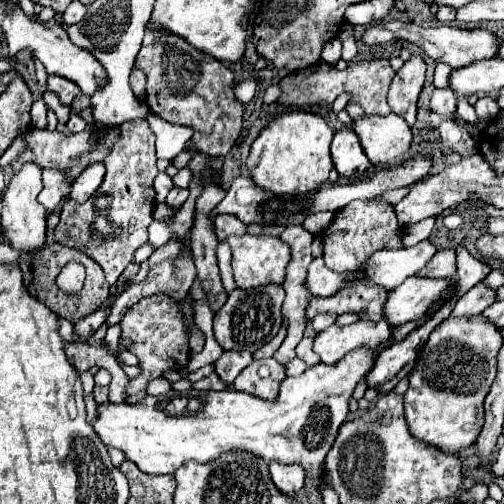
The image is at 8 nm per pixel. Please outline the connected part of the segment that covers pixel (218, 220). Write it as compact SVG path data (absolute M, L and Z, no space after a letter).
M216 214L214 224L216 224L216 236L220 242L226 242L228 236L246 234L246 224L234 214Z

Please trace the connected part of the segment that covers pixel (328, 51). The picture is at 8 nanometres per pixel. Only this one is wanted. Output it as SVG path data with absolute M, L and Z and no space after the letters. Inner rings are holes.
M334 38L332 42L328 42L328 44L324 46L324 50L322 50L322 60L328 62L328 64L332 64L332 66L336 66L338 60L340 60L340 54L342 54L342 42L340 42L340 38Z

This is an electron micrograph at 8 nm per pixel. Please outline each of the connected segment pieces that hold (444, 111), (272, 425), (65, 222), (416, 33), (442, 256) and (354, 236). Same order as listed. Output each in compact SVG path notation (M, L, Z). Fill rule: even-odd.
M436 88L430 98L430 110L444 118L454 118L456 116L456 94L448 88Z
M352 350L344 356L338 364L316 364L308 368L298 378L284 378L280 382L278 398L264 400L248 392L240 392L234 388L216 392L216 390L190 390L190 392L176 392L170 390L162 396L146 396L140 404L102 404L98 406L100 420L94 424L96 434L108 446L114 446L126 454L142 472L146 474L174 474L186 462L214 462L220 454L226 452L248 452L258 456L266 462L274 460L280 464L300 464L306 472L306 478L316 490L322 490L326 468L324 458L332 448L340 426L348 416L348 398L352 396L354 386L360 378L372 368L374 358L380 350Z
M132 120L120 126L122 136L112 146L108 158L104 158L106 176L102 186L84 204L66 200L60 212L60 224L54 236L60 244L72 246L96 260L108 284L114 284L122 270L130 264L134 252L148 242L148 226L154 220L154 186L152 180L158 174L156 168L156 134L146 120Z
M390 20L378 26L372 26L364 32L362 40L366 44L386 44L388 40L408 40L414 42L416 46L420 46L424 50L424 54L428 54L432 60L436 62L446 62L452 68L460 68L460 66L468 66L474 60L482 60L482 58L492 58L498 52L498 40L492 32L488 30L464 30L464 28L452 28L452 26L436 26L436 28L420 28L414 22L400 22L400 20Z
M440 250L434 254L432 262L420 270L420 276L430 276L430 278L444 278L444 276L454 276L456 272L456 250Z
M354 200L344 206L332 220L332 224L322 232L323 259L326 266L344 276L344 286L328 298L314 296L306 308L306 318L312 320L320 312L334 312L334 314L356 314L360 320L384 320L384 306L388 298L388 290L382 286L372 284L366 274L364 266L368 258L384 248L398 250L404 248L402 244L402 226L394 214L394 208L384 202L366 202Z

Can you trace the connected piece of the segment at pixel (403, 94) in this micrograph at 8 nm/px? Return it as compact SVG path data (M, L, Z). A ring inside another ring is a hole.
M412 54L408 62L396 72L390 92L388 104L394 114L402 116L410 126L416 120L416 100L426 76L426 62L422 54Z

